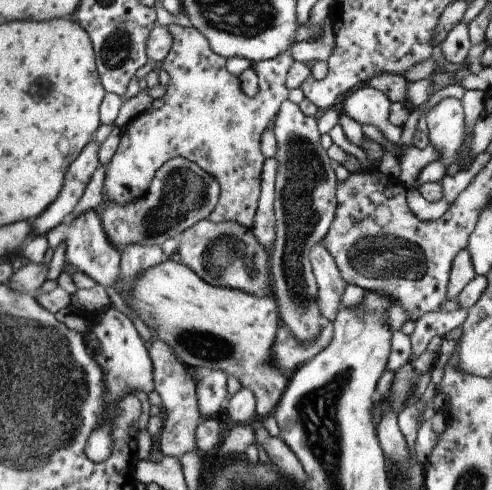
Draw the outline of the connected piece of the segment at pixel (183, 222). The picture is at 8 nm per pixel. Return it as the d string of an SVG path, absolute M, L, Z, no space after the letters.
M171 158L157 170L145 196L125 206L105 202L99 220L107 242L111 242L111 246L115 246L117 252L123 252L125 246L129 248L131 244L161 248L161 244L165 244L167 240L179 238L181 232L209 218L217 200L219 200L219 186L211 174L203 172L197 164L185 158Z

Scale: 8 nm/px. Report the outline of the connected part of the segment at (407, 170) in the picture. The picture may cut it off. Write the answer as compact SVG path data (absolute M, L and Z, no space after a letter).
M363 124L361 126L361 132L367 140L371 142L377 142L381 148L385 148L387 152L397 152L397 160L399 160L399 178L397 178L397 184L401 184L405 190L407 188L415 188L417 182L415 182L415 176L419 174L421 168L425 168L429 162L437 160L439 154L433 150L433 146L425 146L423 150L417 150L415 146L407 146L407 148L397 148L393 144L389 144L383 134L371 126L371 124Z

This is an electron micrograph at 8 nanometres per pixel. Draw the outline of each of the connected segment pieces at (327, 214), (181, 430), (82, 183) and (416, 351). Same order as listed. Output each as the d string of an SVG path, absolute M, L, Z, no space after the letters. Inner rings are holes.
M283 100L275 120L273 136L277 144L277 176L275 176L275 242L269 252L271 266L271 298L275 300L281 324L303 344L313 340L321 330L321 314L317 308L317 286L309 266L309 250L323 242L337 208L335 164L321 148L317 116L303 116L299 106Z
M149 332L151 342L145 342L151 368L153 368L153 390L161 398L161 432L159 432L159 450L163 456L169 458L181 458L183 454L197 450L195 448L195 428L201 422L201 416L197 412L197 384L193 382L193 376L189 368L185 368L173 354L173 350L157 338L157 334Z
M91 142L91 144L87 144L87 148L83 148L83 152L75 158L75 164L71 164L71 168L67 170L67 176L63 180L63 190L59 192L59 198L55 200L55 204L51 204L51 208L47 208L47 212L43 212L43 216L39 216L31 222L33 238L47 236L47 232L51 228L55 228L57 224L61 224L63 220L67 220L71 216L71 212L77 206L77 202L81 200L87 184L91 182L91 176L93 176L97 164L99 164L99 148L95 142Z
M459 308L455 312L427 312L423 314L417 324L415 324L415 330L411 332L409 336L409 342L411 342L411 354L415 356L413 360L417 360L425 350L427 350L427 344L435 338L435 336L445 336L447 332L451 332L453 328L459 328L463 326L467 314L467 310Z

